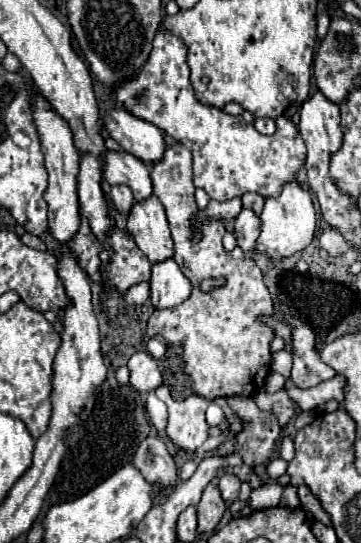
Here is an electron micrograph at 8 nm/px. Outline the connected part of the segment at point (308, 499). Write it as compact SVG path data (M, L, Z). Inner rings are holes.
M300 485L298 487L298 495L300 495L300 503L302 503L302 509L312 513L316 521L322 521L324 525L330 525L330 515L322 509L320 501L310 493L310 489L306 485Z

